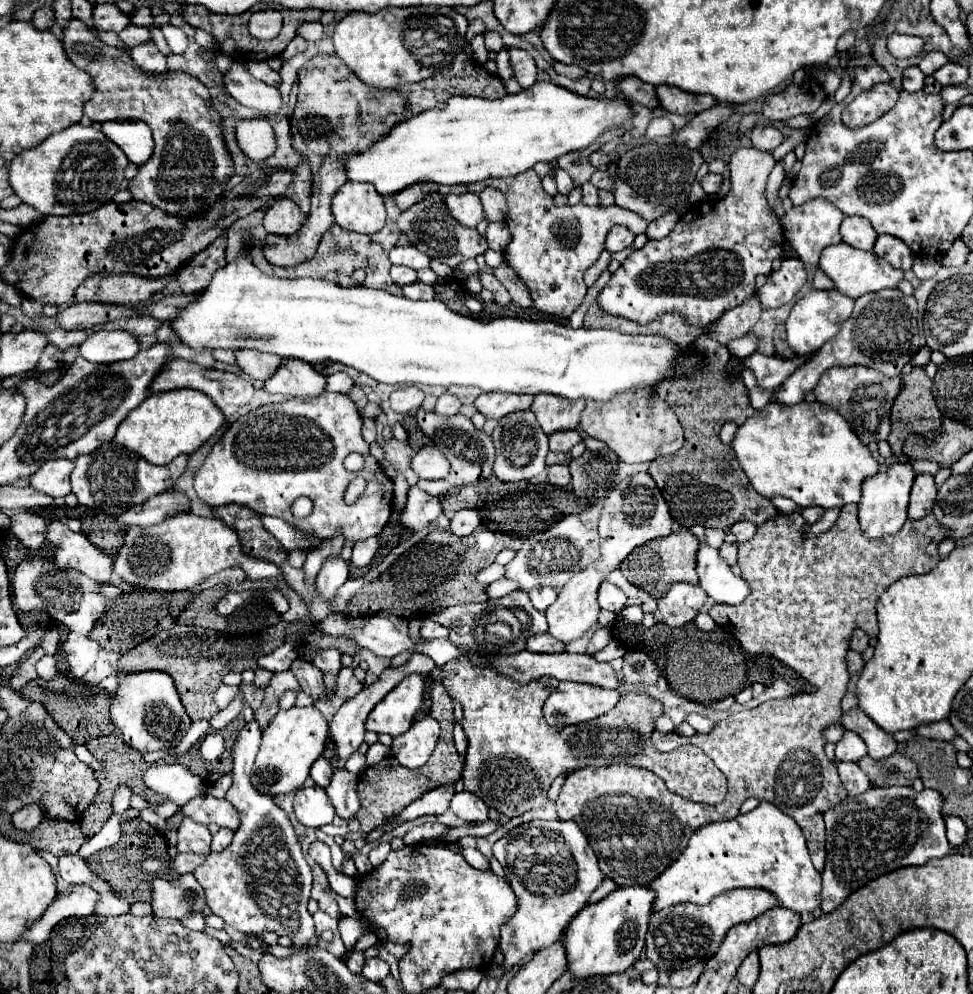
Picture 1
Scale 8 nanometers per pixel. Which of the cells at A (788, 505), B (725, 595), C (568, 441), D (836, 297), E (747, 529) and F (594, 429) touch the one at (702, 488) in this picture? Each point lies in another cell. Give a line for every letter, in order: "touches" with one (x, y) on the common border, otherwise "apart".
A: touches (773, 505)
B: touches (700, 525)
C: apart
D: apart
E: touches (744, 519)
F: touches (678, 421)

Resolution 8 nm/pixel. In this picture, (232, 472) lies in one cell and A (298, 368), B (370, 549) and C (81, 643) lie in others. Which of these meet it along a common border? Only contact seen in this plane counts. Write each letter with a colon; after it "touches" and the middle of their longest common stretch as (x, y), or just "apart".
A: touches (307, 398)
B: touches (365, 538)
C: apart

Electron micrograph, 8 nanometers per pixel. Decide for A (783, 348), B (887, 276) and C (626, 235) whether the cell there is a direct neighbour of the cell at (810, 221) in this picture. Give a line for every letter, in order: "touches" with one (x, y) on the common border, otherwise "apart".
A: apart
B: touches (824, 249)
C: apart

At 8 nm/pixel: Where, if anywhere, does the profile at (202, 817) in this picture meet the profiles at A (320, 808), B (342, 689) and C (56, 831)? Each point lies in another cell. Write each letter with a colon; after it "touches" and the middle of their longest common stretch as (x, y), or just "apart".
A: apart
B: apart
C: apart

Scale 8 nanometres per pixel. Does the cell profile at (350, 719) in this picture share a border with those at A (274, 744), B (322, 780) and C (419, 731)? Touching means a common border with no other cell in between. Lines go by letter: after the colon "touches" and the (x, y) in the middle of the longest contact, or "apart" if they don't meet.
A: touches (328, 730)
B: touches (327, 761)
C: apart

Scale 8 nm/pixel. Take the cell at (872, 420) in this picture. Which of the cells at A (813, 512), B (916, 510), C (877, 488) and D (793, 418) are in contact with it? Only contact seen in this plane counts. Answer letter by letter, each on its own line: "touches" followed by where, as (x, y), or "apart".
A: apart
B: apart
C: apart
D: touches (845, 420)

